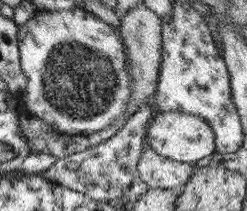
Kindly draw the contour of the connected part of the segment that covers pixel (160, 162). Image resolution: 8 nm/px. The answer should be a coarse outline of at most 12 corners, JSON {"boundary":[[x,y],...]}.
{"boundary":[[144,141],[136,171],[148,188],[177,191],[193,165],[157,155]]}

